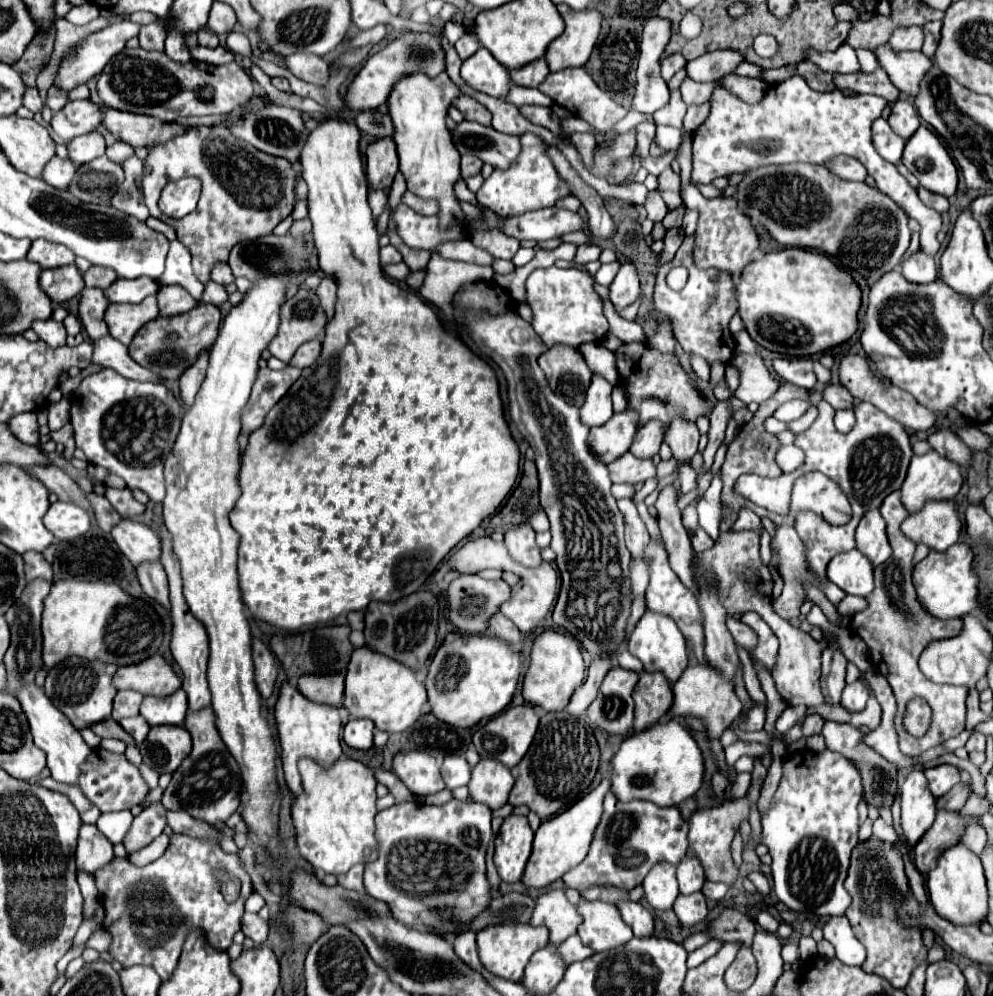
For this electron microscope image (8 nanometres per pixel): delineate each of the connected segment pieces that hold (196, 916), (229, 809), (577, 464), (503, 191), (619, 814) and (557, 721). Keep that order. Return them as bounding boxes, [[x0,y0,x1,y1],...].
[[94,834,252,980],[162,708,242,824],[466,314,630,656],[478,132,568,218],[562,792,688,890],[510,710,598,820]]

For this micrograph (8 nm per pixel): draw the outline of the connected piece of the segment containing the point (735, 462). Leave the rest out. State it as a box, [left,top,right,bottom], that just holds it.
[720,382,808,521]

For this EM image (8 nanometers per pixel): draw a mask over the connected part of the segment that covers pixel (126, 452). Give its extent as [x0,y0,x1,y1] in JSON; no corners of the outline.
[70,368,182,502]

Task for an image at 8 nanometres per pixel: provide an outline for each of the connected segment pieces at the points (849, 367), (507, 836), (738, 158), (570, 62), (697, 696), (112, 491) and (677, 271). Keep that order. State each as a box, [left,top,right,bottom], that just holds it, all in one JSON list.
[[840,356,936,430],[494,814,534,884],[692,74,941,252],[544,4,600,72],[670,664,742,768],[106,488,146,518],[666,267,688,289]]

